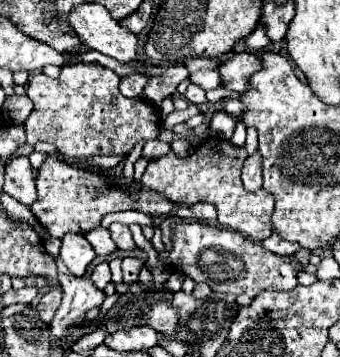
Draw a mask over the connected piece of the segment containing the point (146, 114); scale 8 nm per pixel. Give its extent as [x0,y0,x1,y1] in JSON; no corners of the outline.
[25,63,161,157]

